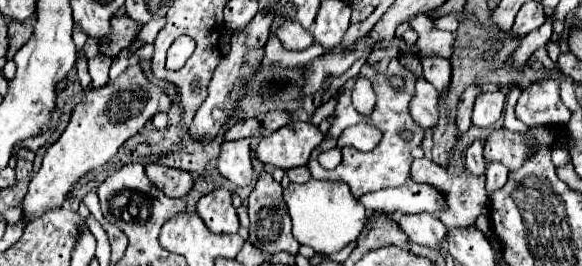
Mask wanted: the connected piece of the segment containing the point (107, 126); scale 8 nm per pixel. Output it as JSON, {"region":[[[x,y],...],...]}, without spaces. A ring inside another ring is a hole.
{"region":[[[129,66],[115,78],[115,82],[109,82],[105,88],[85,92],[83,102],[75,106],[61,138],[47,148],[41,170],[33,174],[29,192],[23,202],[25,218],[33,220],[35,216],[53,210],[55,204],[61,206],[67,198],[67,192],[83,174],[111,162],[125,140],[135,136],[139,128],[143,128],[155,114],[169,112],[171,104],[173,100],[169,94],[149,82],[141,66]]]}

